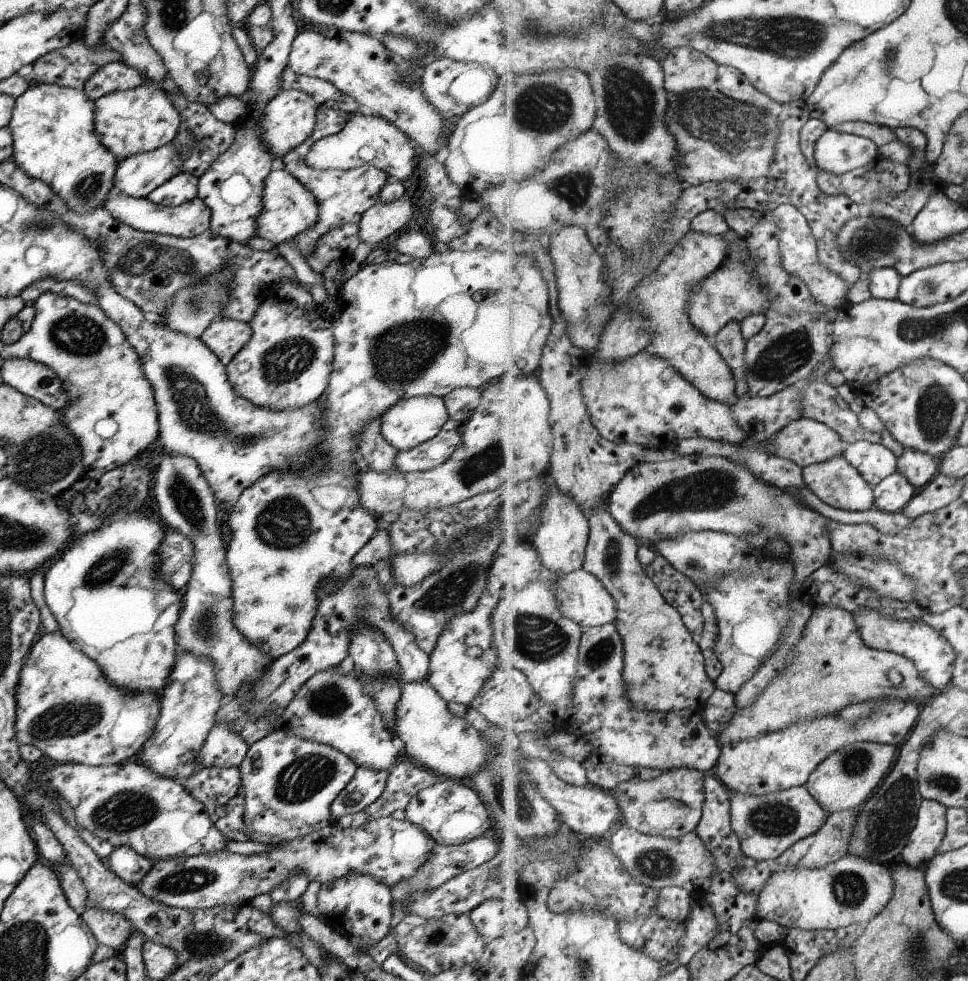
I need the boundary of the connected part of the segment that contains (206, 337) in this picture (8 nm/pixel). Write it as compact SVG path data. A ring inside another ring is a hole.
M221 318L211 323L198 338L225 366L243 348L251 333L247 323Z

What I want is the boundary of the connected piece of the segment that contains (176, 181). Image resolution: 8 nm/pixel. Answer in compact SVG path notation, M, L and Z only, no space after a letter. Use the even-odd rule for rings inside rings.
M179 171L149 192L146 199L164 207L176 207L196 197L197 183L198 177Z

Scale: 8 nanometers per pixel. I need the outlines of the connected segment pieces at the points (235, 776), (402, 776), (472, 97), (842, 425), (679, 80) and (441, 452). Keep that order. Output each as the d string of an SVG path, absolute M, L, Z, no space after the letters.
M205 767L193 773L185 782L181 783L183 788L198 800L206 810L211 822L217 830L223 834L223 838L234 841L249 840L244 834L244 790L241 784L238 767Z
M400 756L388 769L384 789L379 798L363 811L339 817L336 822L342 827L358 827L364 822L386 817L393 810L404 810L412 796L434 785L441 778L430 770L414 764L409 758Z
M435 58L423 68L418 86L425 100L431 102L440 113L447 142L458 118L471 107L485 102L496 87L497 79L488 66L471 61L459 62L448 58Z
M825 380L815 381L812 385L805 384L802 390L802 407L800 410L804 411L805 416L810 419L817 419L832 426L839 432L848 445L857 441L871 441L889 447L889 450L892 450L898 457L904 453L905 447L889 432L889 429L885 429L880 433L867 430L861 424L859 414L855 414L855 412L849 408L849 402L841 398L841 394L837 392L836 386L833 386Z
M679 47L666 56L662 65L666 74L666 89L673 98L694 90L718 87L720 64L697 49Z
M448 418L433 438L409 450L397 451L394 458L395 470L416 473L439 466L460 443L463 431L464 423Z

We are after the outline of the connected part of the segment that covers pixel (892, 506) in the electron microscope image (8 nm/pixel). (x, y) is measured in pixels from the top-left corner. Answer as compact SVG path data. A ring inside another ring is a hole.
M898 470L874 487L876 507L890 513L901 513L917 492L913 483L909 482L909 479L905 478L905 475Z

